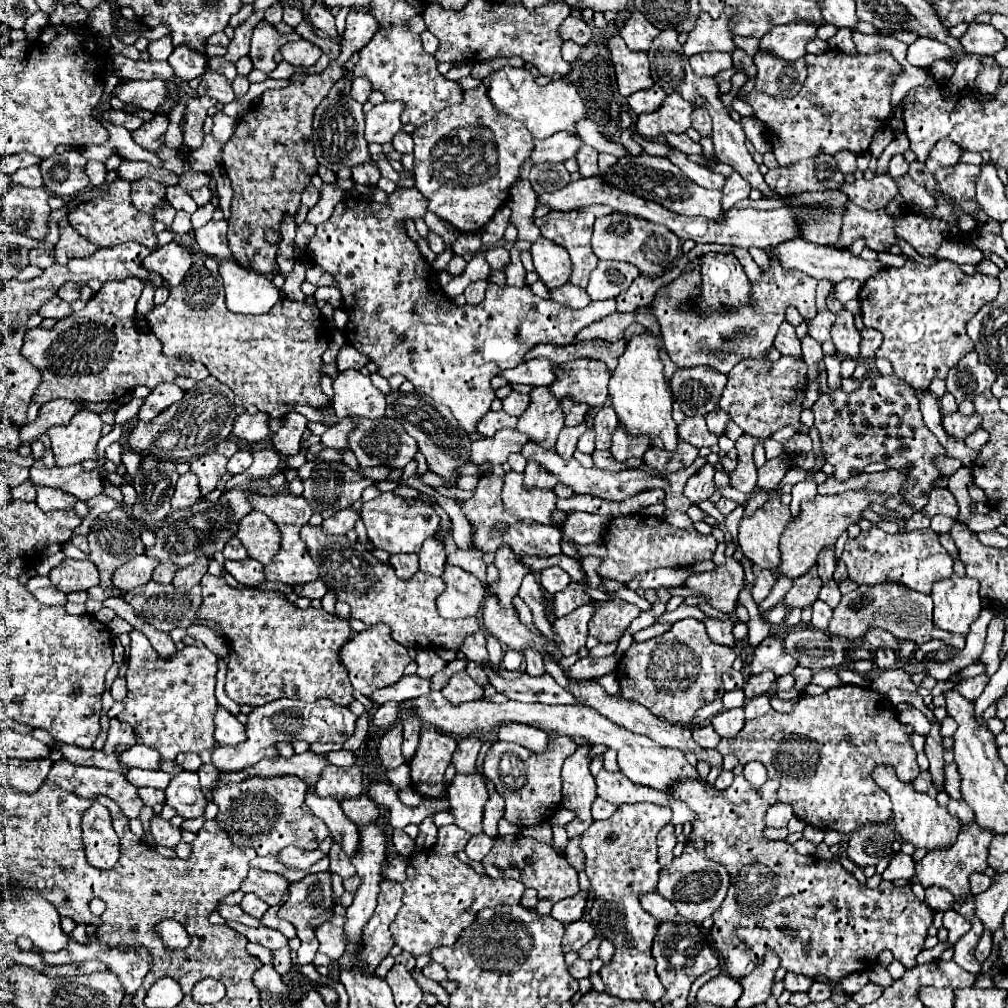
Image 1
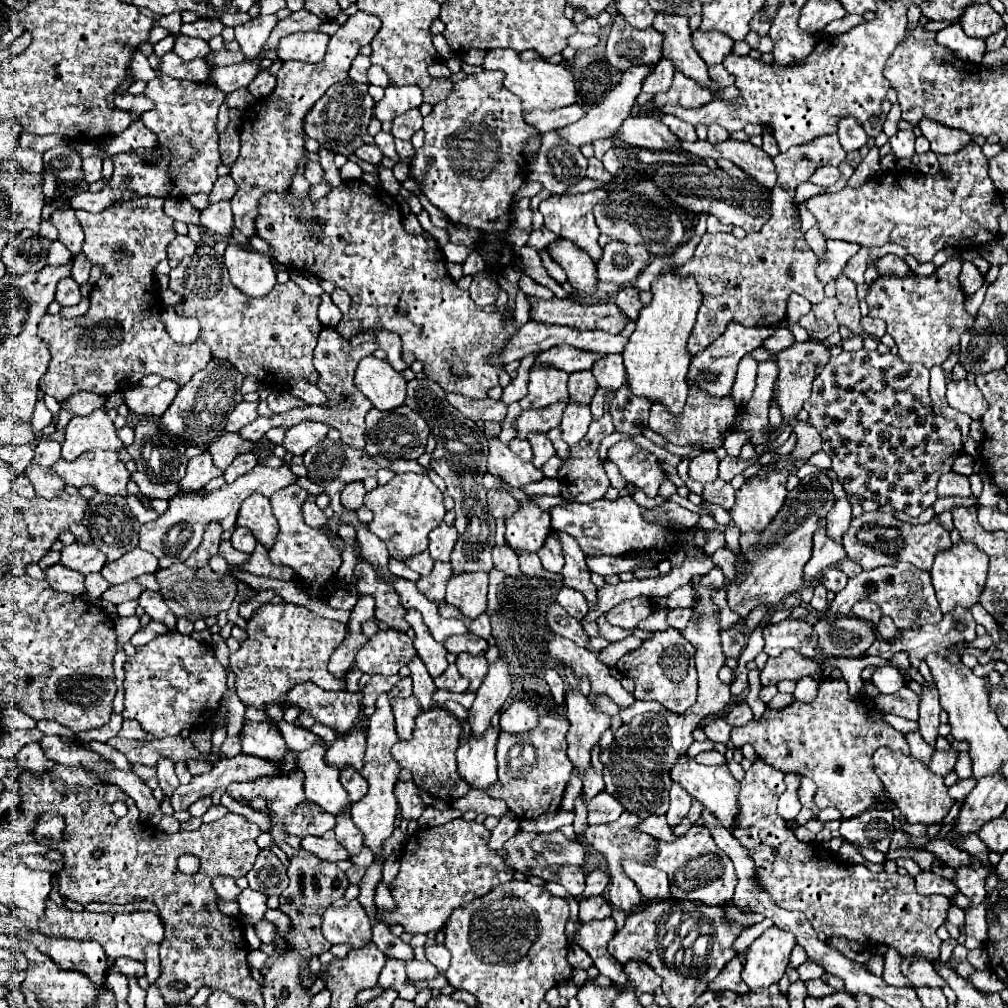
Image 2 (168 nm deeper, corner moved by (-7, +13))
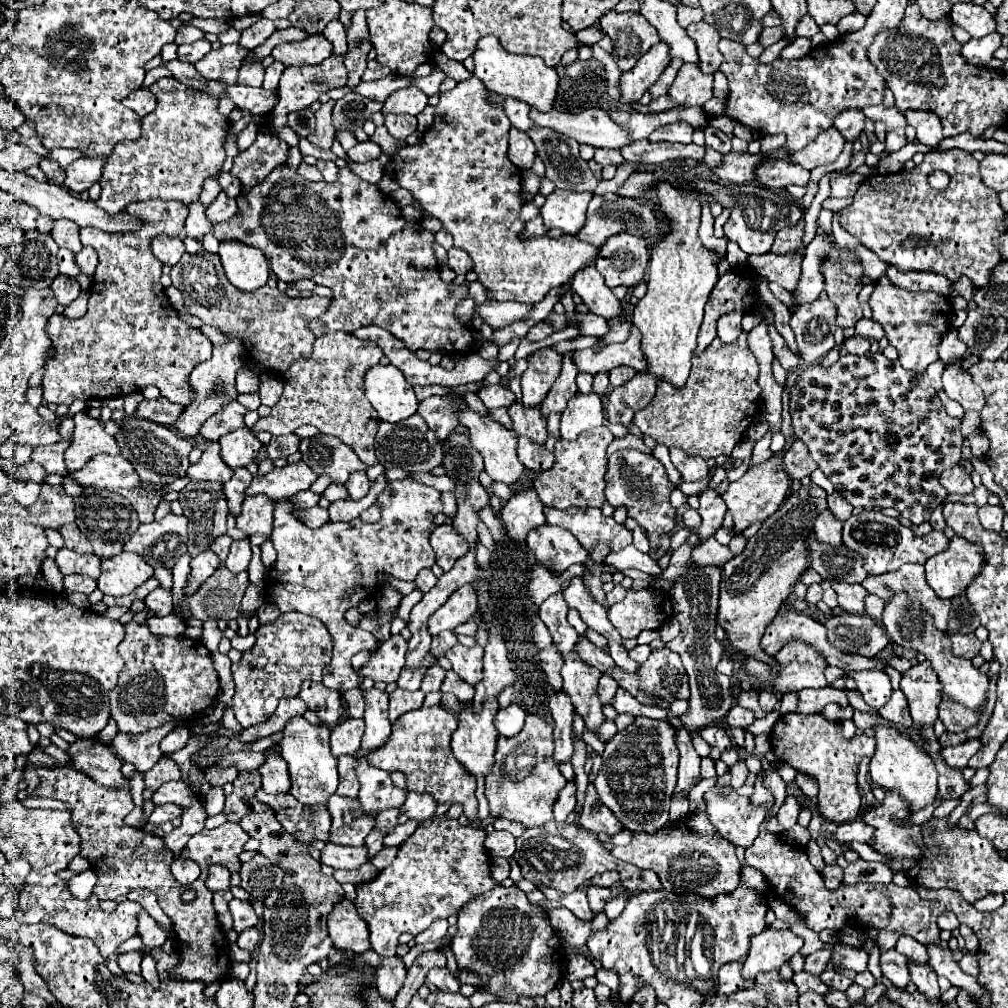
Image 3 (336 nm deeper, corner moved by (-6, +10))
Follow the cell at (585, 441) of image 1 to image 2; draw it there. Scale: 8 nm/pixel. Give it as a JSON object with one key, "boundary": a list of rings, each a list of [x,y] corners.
{"boundary":[[[598,386],[596,394],[592,396],[592,402],[590,402],[590,410],[592,410],[594,418],[600,418],[604,414],[604,400],[606,400],[606,390]]]}

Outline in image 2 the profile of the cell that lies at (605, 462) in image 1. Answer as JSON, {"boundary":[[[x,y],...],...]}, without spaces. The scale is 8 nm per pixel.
{"boundary":[[[620,440],[608,450],[608,458],[618,466],[622,478],[642,490],[648,498],[658,496],[658,488],[664,482],[658,458],[634,444],[632,440]]]}

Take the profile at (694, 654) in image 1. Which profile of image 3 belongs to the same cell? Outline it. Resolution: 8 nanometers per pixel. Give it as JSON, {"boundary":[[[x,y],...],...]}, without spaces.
{"boundary":[[[669,647],[651,651],[649,659],[635,671],[629,673],[621,667],[613,667],[607,671],[611,677],[615,677],[615,681],[619,681],[621,687],[625,687],[639,703],[643,705],[655,705],[657,699],[663,699],[667,703],[675,701],[675,699],[689,699],[689,683],[687,683],[687,673],[683,669],[683,663],[679,659],[677,653],[673,653]]]}

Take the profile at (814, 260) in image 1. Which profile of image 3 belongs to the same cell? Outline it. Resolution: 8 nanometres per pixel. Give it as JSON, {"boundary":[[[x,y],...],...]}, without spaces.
{"boundary":[[[889,265],[887,277],[893,285],[899,285],[899,287],[909,289],[909,291],[935,291],[935,289],[939,289],[939,293],[947,293],[947,297],[953,297],[949,279],[943,275],[937,275],[937,273],[927,273],[927,271],[901,273],[899,269]]]}

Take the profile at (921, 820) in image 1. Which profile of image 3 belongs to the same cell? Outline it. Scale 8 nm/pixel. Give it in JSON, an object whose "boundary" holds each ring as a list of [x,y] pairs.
{"boundary":[[[877,725],[875,727],[875,755],[869,763],[869,777],[873,785],[885,789],[885,791],[895,791],[899,797],[909,805],[909,811],[919,811],[927,805],[933,805],[939,791],[937,791],[937,769],[933,759],[923,753],[919,747],[911,743],[911,739],[895,729],[887,729]]]}

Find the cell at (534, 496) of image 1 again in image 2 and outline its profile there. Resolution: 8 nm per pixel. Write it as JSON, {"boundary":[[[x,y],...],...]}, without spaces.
{"boundary":[[[498,436],[488,438],[488,442],[490,442],[490,456],[488,456],[490,474],[498,476],[500,480],[516,488],[522,488],[524,484],[538,482],[544,478],[542,472],[532,462],[524,462],[518,454],[510,450],[508,444],[502,444]]]}

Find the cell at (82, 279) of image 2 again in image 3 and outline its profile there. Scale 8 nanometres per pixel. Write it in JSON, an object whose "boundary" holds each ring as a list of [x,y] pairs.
{"boundary":[[[81,249],[77,255],[75,255],[75,263],[79,265],[81,273],[93,277],[95,275],[95,267],[97,267],[97,253],[93,249]]]}

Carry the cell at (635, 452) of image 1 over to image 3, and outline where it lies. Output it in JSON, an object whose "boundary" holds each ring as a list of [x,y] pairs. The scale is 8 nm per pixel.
{"boundary":[[[637,373],[625,385],[613,389],[607,397],[607,421],[629,425],[639,409],[647,407],[655,395],[657,381],[651,381],[647,373]]]}

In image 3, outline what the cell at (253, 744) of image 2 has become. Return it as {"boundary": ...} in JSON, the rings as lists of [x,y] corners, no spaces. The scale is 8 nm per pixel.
{"boundary":[[[273,747],[265,751],[265,763],[259,767],[259,773],[263,777],[263,789],[267,793],[289,791],[291,781],[287,777],[287,763],[283,761],[283,757],[279,757],[279,753]]]}

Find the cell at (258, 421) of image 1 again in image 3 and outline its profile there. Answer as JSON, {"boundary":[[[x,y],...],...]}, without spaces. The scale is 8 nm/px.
{"boundary":[[[231,401],[229,405],[219,409],[215,415],[211,415],[205,421],[205,425],[201,429],[201,435],[209,441],[217,441],[221,435],[245,427],[245,421],[243,421],[245,413],[247,413],[247,409],[241,403]]]}

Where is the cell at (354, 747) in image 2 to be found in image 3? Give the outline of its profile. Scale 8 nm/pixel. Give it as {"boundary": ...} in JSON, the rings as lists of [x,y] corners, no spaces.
{"boundary":[[[351,717],[335,725],[331,729],[331,753],[335,757],[355,755],[359,751],[363,729],[365,729],[365,723],[361,719],[351,719]]]}

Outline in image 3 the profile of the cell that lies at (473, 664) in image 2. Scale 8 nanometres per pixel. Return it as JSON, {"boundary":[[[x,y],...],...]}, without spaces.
{"boundary":[[[457,643],[445,657],[451,661],[453,671],[469,685],[477,685],[483,679],[483,649],[479,645],[475,647],[463,647]]]}

